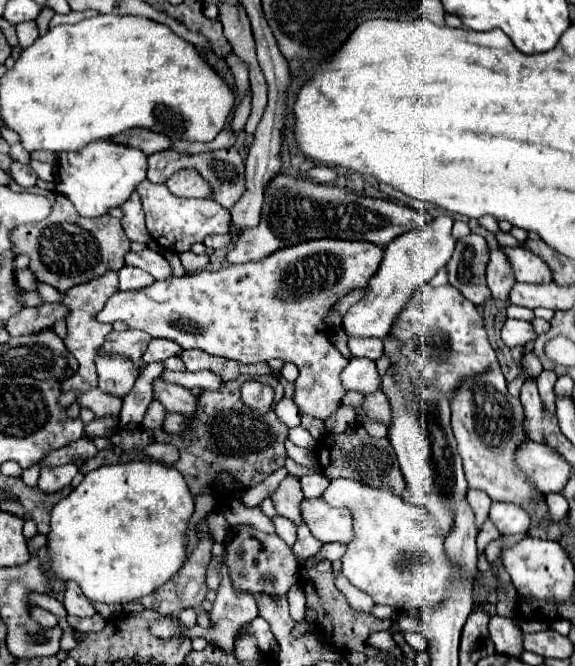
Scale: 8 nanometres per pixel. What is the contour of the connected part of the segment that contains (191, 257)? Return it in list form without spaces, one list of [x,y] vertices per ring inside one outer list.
[[[185,251],[179,257],[181,257],[181,263],[187,269],[187,273],[197,273],[197,271],[205,269],[207,263],[209,263],[209,255],[205,255],[205,253],[203,255],[195,255],[193,251]]]

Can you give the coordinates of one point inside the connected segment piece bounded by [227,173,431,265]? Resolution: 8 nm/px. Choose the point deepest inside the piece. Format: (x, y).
(295, 209)

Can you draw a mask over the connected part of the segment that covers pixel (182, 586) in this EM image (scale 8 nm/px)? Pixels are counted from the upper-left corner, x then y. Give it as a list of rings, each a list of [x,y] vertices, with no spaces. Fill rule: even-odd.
[[[203,539],[201,543],[197,543],[183,571],[179,571],[179,575],[171,579],[171,583],[159,587],[159,591],[137,599],[137,603],[141,603],[145,609],[157,611],[163,617],[193,607],[193,601],[197,601],[197,597],[205,597],[209,591],[205,585],[205,571],[213,557],[211,545],[211,539]]]

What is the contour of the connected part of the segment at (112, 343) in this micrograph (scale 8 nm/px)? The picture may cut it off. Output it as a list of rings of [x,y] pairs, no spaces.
[[[127,329],[127,331],[111,331],[103,343],[103,351],[107,353],[121,353],[131,357],[139,367],[141,363],[141,355],[147,349],[151,337],[147,339],[147,333],[137,331],[137,329]]]

